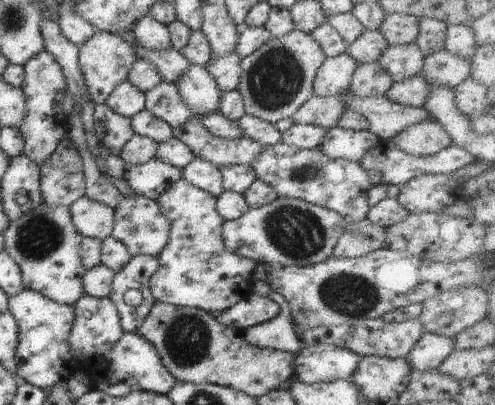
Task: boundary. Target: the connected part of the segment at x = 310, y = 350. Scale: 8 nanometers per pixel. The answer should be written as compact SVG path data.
M332 345L304 346L294 356L294 378L306 384L348 380L361 356Z

